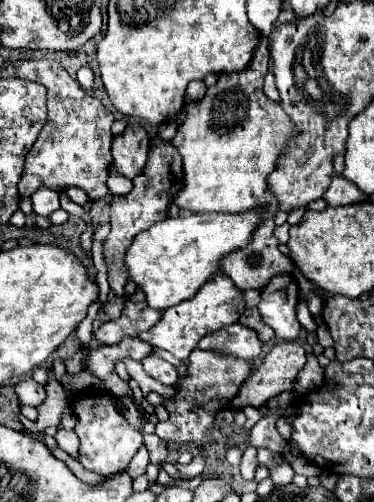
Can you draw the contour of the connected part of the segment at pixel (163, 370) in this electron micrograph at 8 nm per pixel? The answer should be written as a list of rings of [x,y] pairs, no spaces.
[[[155,355],[145,357],[141,363],[143,363],[145,373],[147,373],[149,377],[161,381],[163,385],[175,385],[175,383],[179,381],[177,369],[175,369],[171,363],[167,363],[167,361],[163,361],[163,359],[155,357]]]

